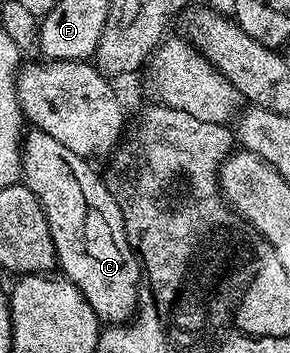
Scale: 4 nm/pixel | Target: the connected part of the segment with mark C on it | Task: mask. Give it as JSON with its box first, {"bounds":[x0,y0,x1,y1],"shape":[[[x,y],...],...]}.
{"bounds":[22,128,142,324],"shape":[[[35,128],[22,138],[22,182],[34,192],[54,240],[56,261],[63,277],[86,296],[90,308],[104,324],[123,324],[136,313],[142,271],[124,231],[122,212],[110,196],[108,185],[87,158],[58,144],[54,136]]]}

